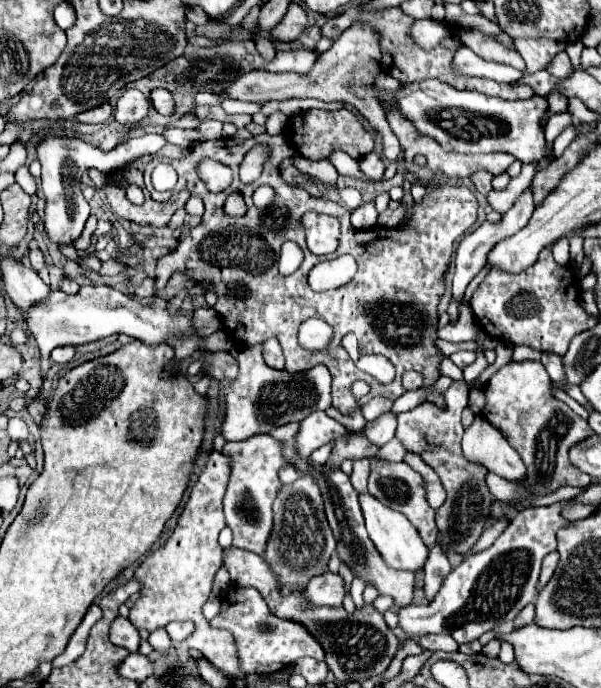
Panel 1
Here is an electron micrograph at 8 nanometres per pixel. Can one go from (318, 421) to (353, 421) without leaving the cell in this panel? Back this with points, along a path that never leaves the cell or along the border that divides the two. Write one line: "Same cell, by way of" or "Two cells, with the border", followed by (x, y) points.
Two cells, with the border (325, 411), (331, 418), (334, 418), (335, 420), (337, 420), (337, 422), (340, 422), (343, 426), (345, 426), (345, 428), (348, 428), (351, 434)

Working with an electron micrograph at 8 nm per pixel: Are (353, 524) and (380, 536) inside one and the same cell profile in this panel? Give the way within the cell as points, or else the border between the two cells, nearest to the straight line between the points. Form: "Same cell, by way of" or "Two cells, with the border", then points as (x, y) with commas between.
Two cells, with the border (358, 495), (369, 538), (375, 545), (377, 552), (381, 555), (381, 558), (385, 561), (385, 564), (388, 564), (389, 568), (409, 571), (414, 575)

